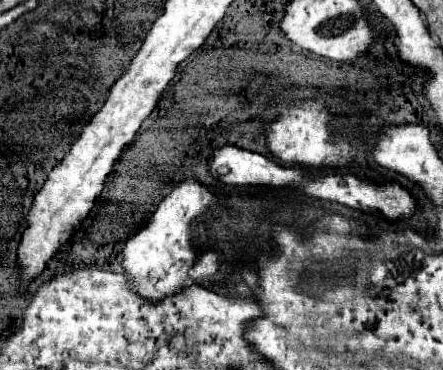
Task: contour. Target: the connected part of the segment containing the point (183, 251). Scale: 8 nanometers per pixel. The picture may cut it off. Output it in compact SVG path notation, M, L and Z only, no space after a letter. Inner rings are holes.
M185 180L173 188L169 196L159 204L149 224L141 228L133 238L125 244L125 260L123 266L127 274L133 278L133 288L147 300L161 300L173 292L179 292L183 286L191 284L187 270L195 262L195 252L191 248L191 230L189 222L209 210L215 194L209 192L195 180Z

